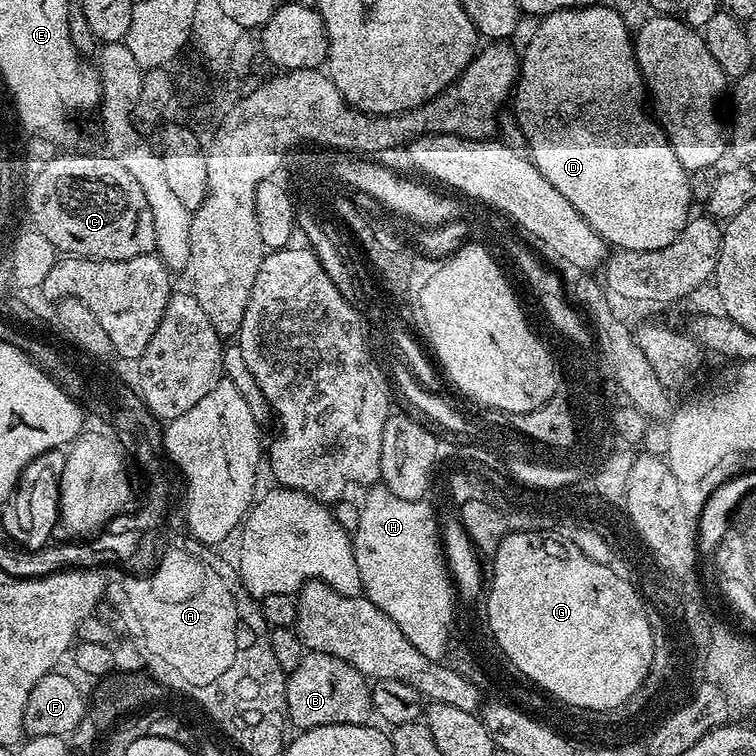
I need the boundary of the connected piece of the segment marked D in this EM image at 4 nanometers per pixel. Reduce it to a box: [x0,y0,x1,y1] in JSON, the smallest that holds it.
[514,2,694,251]

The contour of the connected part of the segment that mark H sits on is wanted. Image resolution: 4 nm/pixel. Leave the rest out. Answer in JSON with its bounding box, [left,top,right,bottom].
[351,486,449,661]

